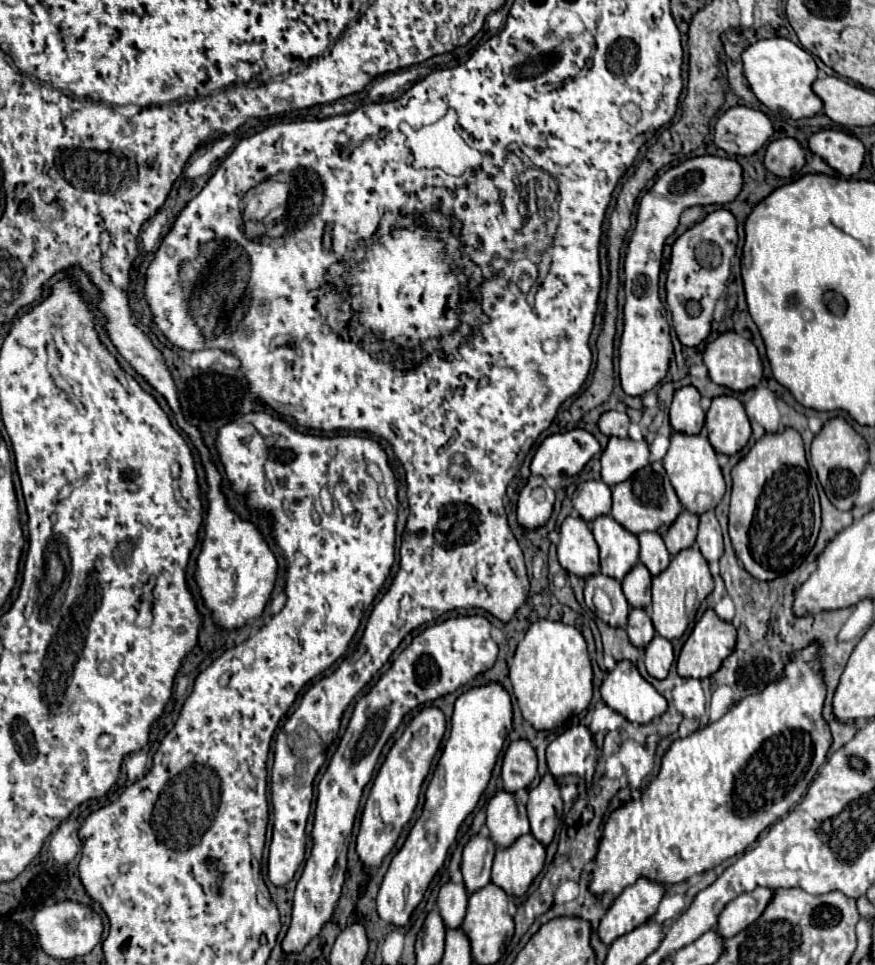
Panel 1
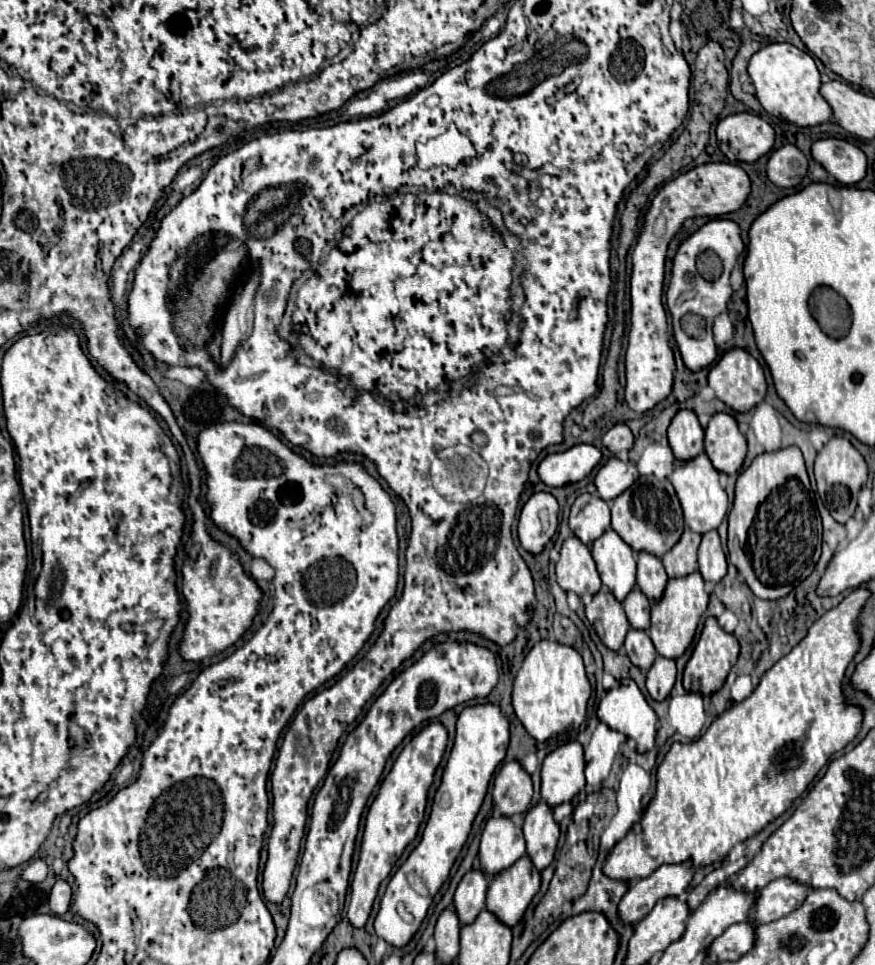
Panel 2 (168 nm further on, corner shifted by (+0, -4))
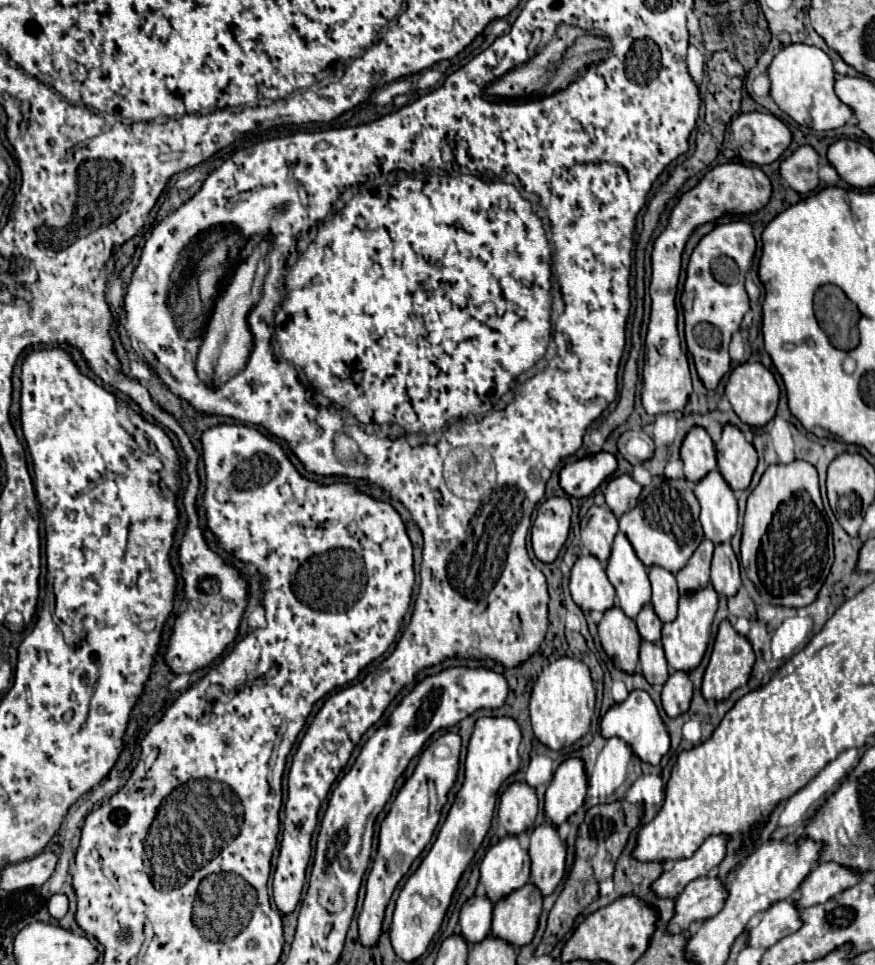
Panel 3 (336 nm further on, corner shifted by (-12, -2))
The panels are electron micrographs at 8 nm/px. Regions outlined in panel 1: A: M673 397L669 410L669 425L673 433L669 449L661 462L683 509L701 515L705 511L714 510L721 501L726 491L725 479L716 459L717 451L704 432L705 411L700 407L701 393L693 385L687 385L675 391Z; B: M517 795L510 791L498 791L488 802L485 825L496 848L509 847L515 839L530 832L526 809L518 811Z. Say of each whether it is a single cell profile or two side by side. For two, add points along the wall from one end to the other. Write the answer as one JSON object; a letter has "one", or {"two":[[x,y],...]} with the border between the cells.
{"A":{"two":[[673,432],[676,430],[688,434],[703,432]]},"B":"one"}

